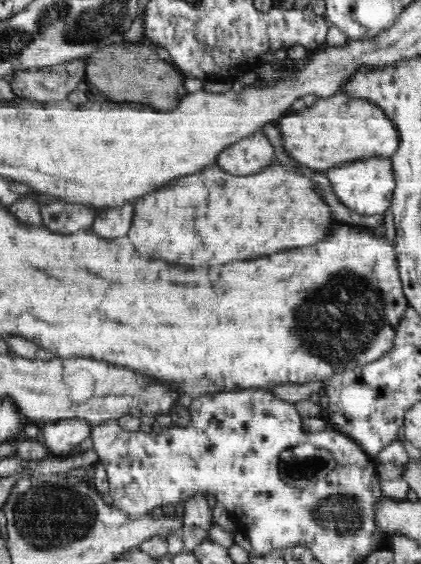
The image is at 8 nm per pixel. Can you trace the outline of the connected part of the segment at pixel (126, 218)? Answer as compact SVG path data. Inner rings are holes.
M132 204L110 207L99 211L91 225L92 233L104 239L116 239L127 236L131 225Z

